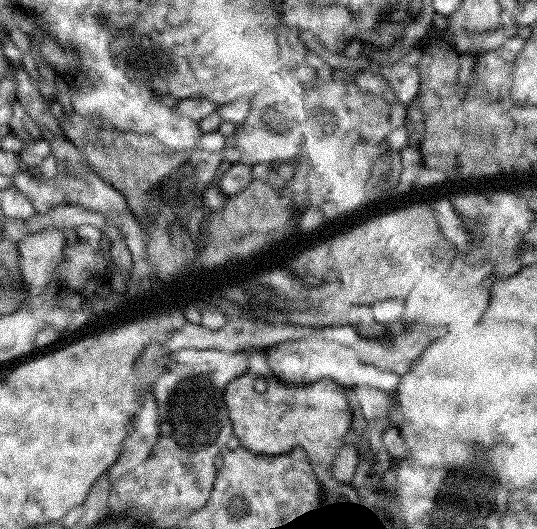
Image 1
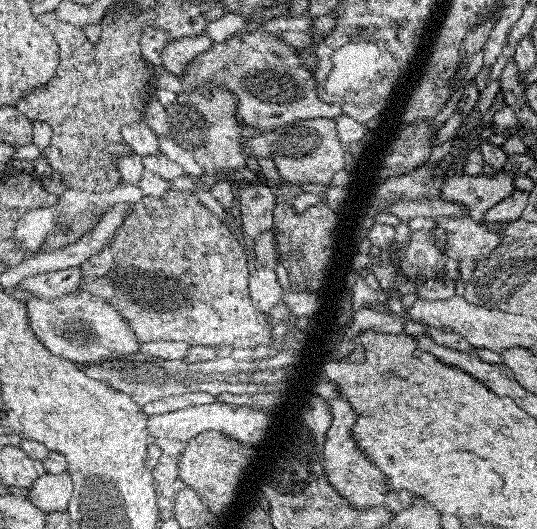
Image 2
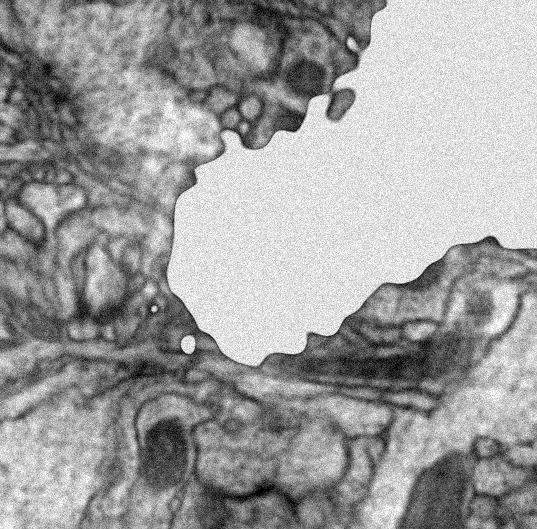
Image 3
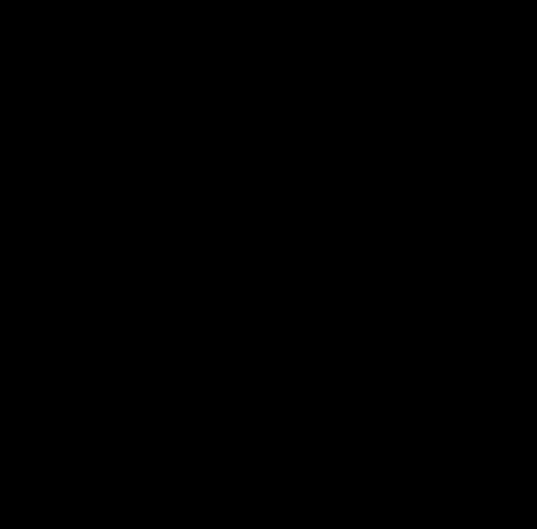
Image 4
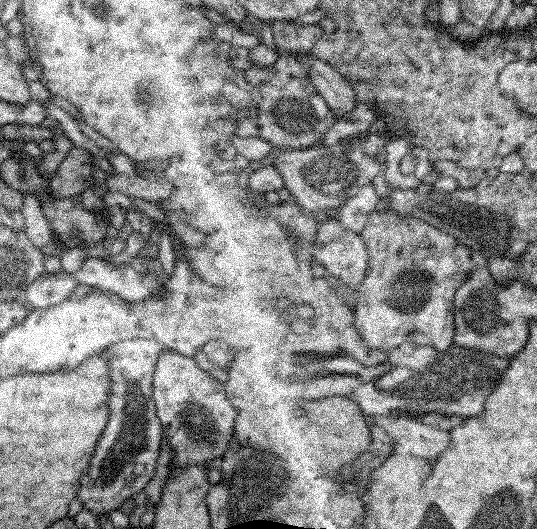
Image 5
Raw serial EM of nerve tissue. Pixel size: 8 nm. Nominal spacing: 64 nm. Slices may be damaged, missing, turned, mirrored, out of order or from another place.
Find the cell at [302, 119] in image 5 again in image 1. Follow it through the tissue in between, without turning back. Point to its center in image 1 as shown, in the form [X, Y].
[330, 119]

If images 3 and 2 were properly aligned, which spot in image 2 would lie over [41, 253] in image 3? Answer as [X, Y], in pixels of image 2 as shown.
[484, 235]

